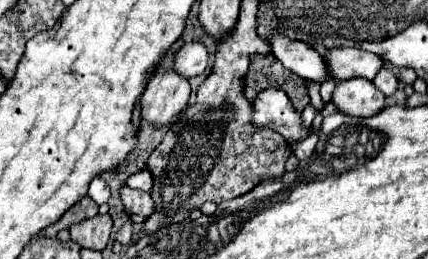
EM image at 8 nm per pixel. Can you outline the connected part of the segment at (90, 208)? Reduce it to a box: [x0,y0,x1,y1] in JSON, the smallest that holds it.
[39,195,99,237]

